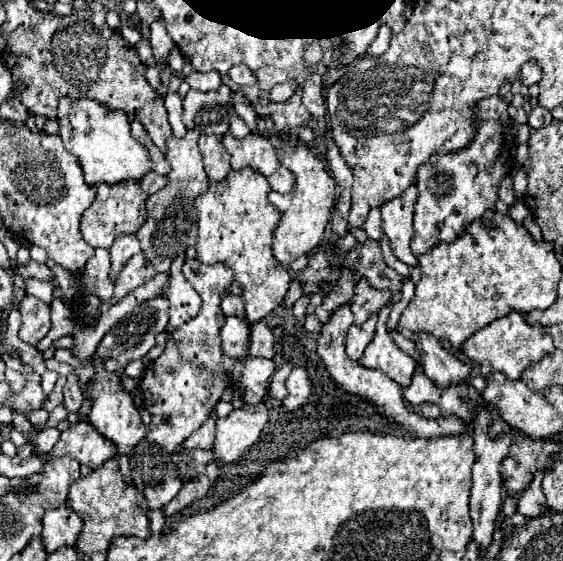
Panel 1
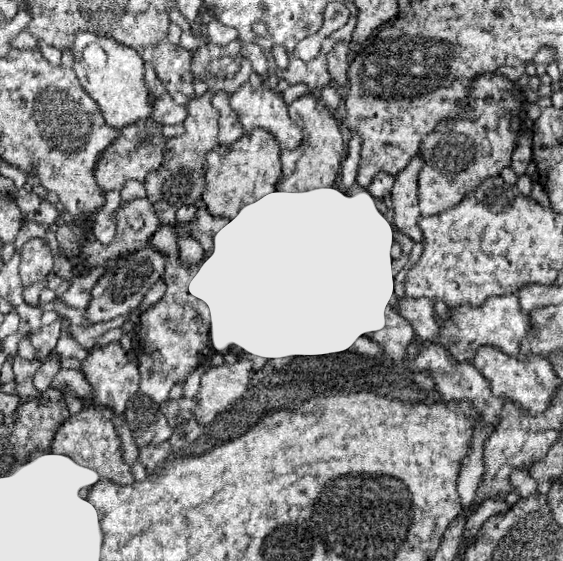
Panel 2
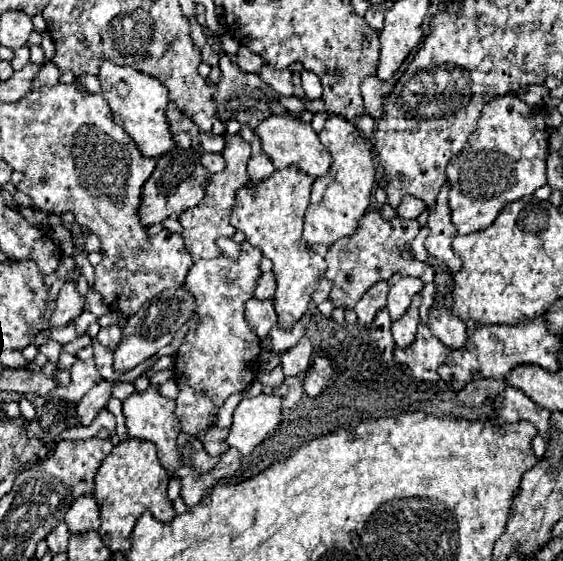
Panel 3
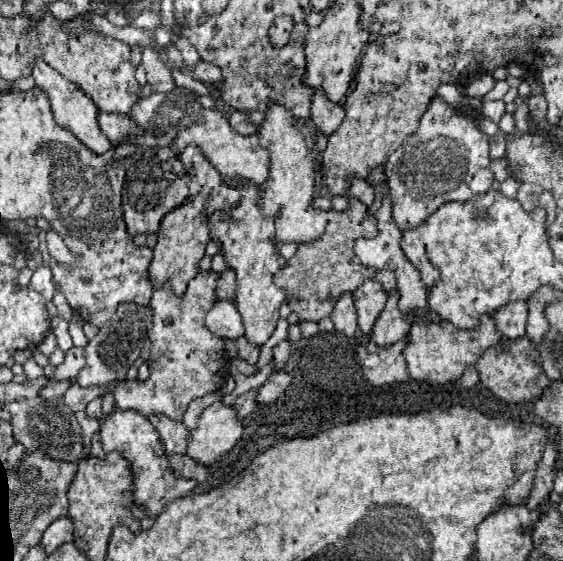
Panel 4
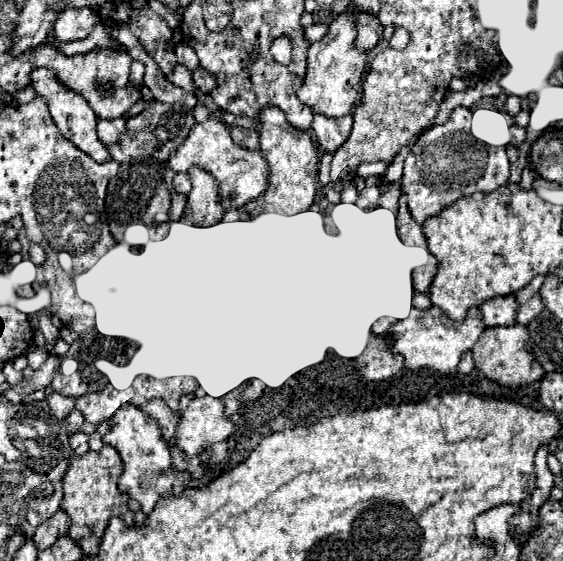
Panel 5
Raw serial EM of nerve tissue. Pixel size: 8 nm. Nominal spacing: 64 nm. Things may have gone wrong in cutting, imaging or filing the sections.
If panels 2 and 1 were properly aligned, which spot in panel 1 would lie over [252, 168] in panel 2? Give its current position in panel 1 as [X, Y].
[242, 214]

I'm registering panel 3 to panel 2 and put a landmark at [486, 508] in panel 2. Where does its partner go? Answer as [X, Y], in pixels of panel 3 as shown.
[533, 527]

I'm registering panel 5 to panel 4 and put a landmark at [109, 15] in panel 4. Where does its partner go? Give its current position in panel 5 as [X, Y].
[112, 25]

